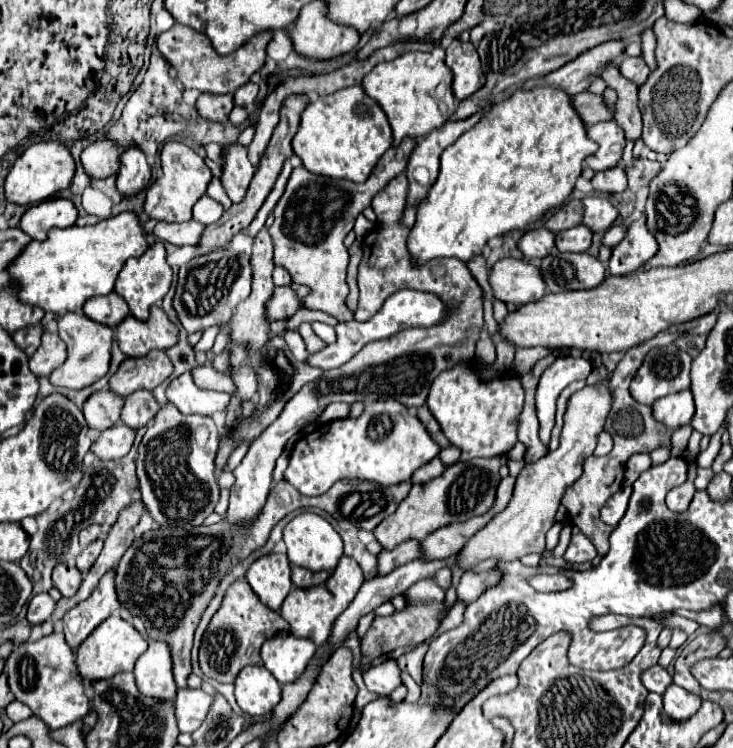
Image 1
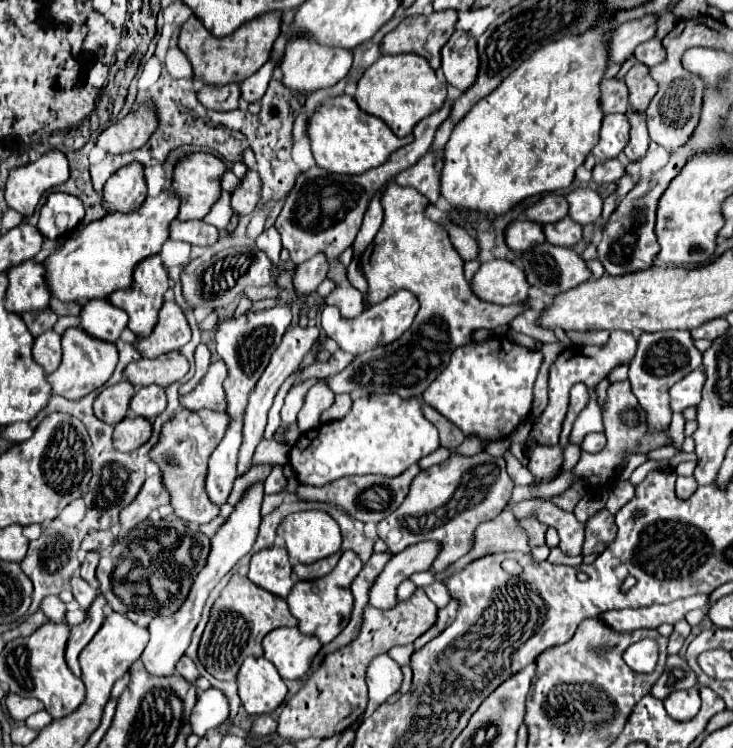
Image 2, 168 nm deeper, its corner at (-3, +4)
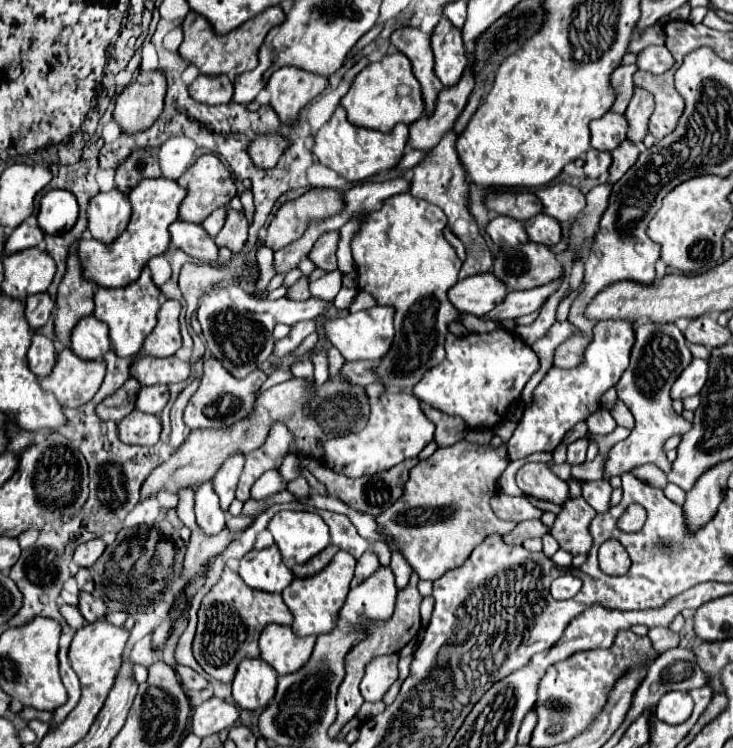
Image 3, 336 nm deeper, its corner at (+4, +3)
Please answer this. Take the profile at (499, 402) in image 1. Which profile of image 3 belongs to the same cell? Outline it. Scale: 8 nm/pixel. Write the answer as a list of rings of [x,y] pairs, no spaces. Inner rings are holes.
[[[495,329],[491,333],[469,333],[465,337],[449,335],[445,339],[445,361],[425,373],[413,387],[413,395],[423,403],[447,413],[459,415],[471,429],[493,429],[515,403],[525,383],[539,369],[533,349],[513,331]]]

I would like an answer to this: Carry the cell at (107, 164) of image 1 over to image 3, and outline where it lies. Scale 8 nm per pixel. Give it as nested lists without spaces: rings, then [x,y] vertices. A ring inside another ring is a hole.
[[[161,69],[139,71],[137,79],[117,97],[113,119],[125,133],[137,133],[151,127],[163,111],[167,81]]]

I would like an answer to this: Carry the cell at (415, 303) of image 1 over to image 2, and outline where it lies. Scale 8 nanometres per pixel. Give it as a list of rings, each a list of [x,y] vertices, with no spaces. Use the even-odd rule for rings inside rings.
[[[398,290],[394,292],[392,296],[388,296],[384,302],[364,310],[358,318],[352,318],[352,320],[346,320],[340,316],[338,308],[336,306],[324,306],[322,310],[322,332],[336,340],[340,350],[348,352],[348,354],[364,354],[366,350],[372,350],[376,346],[382,346],[382,344],[390,344],[394,340],[398,340],[410,326],[412,326],[412,320],[416,318],[416,312],[418,312],[420,304],[416,300],[416,296],[408,290]]]

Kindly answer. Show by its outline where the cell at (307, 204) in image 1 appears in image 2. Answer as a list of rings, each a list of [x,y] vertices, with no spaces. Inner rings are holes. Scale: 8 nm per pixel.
[[[446,100],[446,104],[438,112],[420,120],[420,124],[416,124],[413,129],[414,140],[410,144],[406,144],[404,148],[398,148],[388,158],[388,162],[384,162],[378,168],[372,168],[360,176],[342,176],[342,174],[330,174],[318,166],[312,166],[296,178],[296,184],[294,184],[292,192],[288,194],[284,208],[274,226],[282,236],[282,248],[286,248],[290,252],[290,258],[296,266],[310,260],[316,254],[326,256],[328,278],[334,280],[338,288],[334,288],[324,298],[324,304],[336,306],[344,318],[360,316],[360,312],[364,312],[364,304],[362,304],[362,294],[356,288],[350,288],[348,278],[346,278],[346,268],[338,258],[354,242],[354,238],[362,226],[362,216],[364,216],[372,196],[380,188],[384,188],[390,180],[394,180],[402,170],[414,166],[418,162],[418,158],[422,158],[426,154],[426,150],[432,146],[436,128],[448,118],[450,106],[452,106],[452,102]]]

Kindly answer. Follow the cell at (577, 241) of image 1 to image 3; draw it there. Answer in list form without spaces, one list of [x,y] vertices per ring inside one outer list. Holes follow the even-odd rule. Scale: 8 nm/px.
[[[539,213],[535,219],[529,219],[525,223],[525,229],[527,229],[529,241],[533,243],[551,247],[561,241],[561,225],[553,217],[547,217],[543,213]]]

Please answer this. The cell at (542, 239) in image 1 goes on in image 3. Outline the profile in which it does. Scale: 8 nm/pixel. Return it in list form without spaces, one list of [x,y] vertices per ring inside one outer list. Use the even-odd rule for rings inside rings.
[[[497,215],[495,219],[491,219],[487,223],[485,231],[501,247],[505,247],[505,245],[519,245],[519,243],[527,241],[527,233],[525,233],[523,223],[513,219],[513,217]]]

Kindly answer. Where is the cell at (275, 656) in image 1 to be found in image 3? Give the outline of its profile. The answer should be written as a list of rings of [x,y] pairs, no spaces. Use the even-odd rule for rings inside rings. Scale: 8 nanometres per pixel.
[[[269,623],[259,639],[261,657],[279,673],[293,673],[309,661],[315,637],[297,637],[291,627]]]

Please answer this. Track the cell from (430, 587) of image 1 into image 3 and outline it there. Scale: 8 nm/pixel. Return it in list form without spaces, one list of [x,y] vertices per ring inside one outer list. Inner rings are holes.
[[[541,519],[533,521],[521,521],[511,533],[505,535],[505,543],[509,545],[521,545],[527,537],[543,537],[549,533],[549,527],[541,523]]]

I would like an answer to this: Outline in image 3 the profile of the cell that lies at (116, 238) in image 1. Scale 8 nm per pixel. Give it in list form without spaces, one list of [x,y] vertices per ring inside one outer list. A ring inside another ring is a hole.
[[[157,177],[157,179],[143,179],[141,185],[137,185],[127,195],[131,203],[131,218],[127,229],[119,239],[115,239],[111,245],[103,245],[95,239],[81,239],[79,241],[79,253],[81,261],[85,265],[85,277],[95,281],[99,287],[125,287],[141,275],[141,269],[147,265],[151,257],[163,255],[171,243],[169,225],[177,221],[177,211],[181,201],[185,199],[187,191],[171,179]]]

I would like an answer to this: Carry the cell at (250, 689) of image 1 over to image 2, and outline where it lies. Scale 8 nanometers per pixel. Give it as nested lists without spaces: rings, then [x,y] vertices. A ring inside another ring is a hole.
[[[246,658],[238,672],[238,696],[248,714],[270,714],[286,696],[286,684],[266,658]]]

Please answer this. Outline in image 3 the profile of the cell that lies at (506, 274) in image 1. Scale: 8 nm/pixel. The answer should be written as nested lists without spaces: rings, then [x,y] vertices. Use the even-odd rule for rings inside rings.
[[[493,273],[467,277],[449,289],[449,301],[455,305],[455,309],[475,317],[487,315],[505,295],[507,287],[501,285]]]

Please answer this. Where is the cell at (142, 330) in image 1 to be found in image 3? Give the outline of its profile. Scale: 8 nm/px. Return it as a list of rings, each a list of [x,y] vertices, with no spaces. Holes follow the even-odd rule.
[[[167,299],[157,313],[157,327],[145,337],[143,349],[153,357],[171,357],[181,347],[179,301]]]

